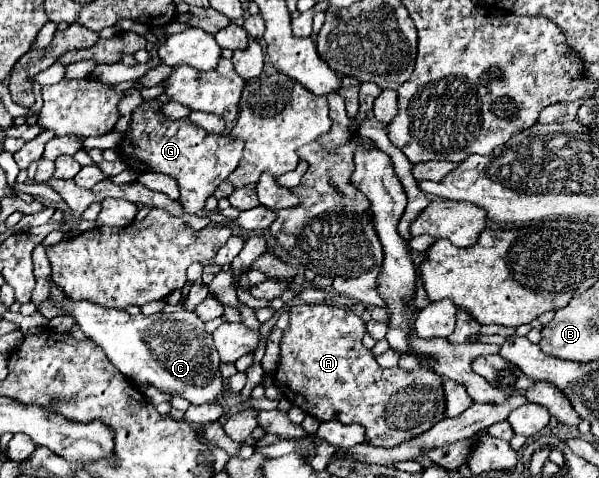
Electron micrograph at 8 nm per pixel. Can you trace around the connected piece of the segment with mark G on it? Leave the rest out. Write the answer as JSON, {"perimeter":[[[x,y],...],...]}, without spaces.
{"perimeter":[[[151,99],[143,101],[133,111],[125,137],[119,143],[119,157],[133,171],[155,171],[173,177],[181,191],[181,205],[187,213],[197,213],[237,167],[241,161],[243,145],[245,143],[241,139],[209,133],[189,123],[189,119],[165,119],[161,113],[161,103],[157,99]]]}

